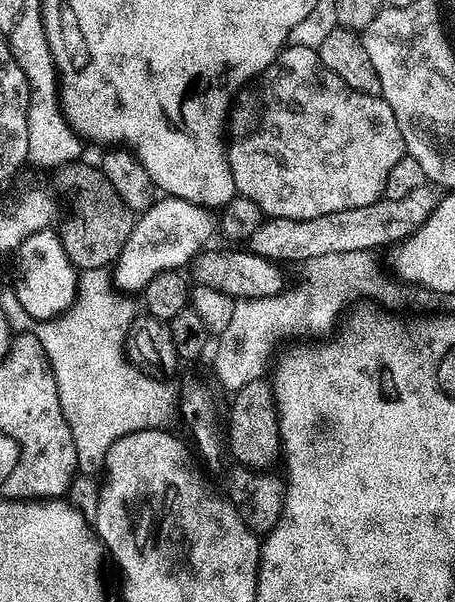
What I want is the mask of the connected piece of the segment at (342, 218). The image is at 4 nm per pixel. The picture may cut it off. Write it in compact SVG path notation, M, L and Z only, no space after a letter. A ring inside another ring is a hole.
M427 183L411 191L403 199L382 199L367 207L351 207L343 211L331 211L331 215L319 215L315 219L287 219L286 217L269 217L251 235L248 248L260 257L269 261L286 263L285 261L308 261L313 263L317 256L339 255L347 252L369 253L373 249L381 249L384 245L396 246L409 237L431 215L439 200L439 193L432 184Z

